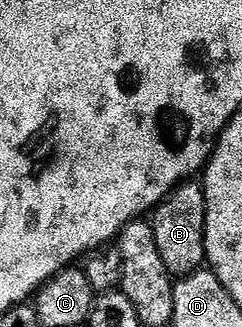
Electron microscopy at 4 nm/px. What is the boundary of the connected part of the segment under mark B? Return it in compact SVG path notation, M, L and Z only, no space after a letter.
M186 180L177 186L164 202L152 211L151 225L155 236L155 248L159 248L159 256L168 268L170 275L184 276L194 274L206 265L205 260L205 192L202 183L197 180Z

